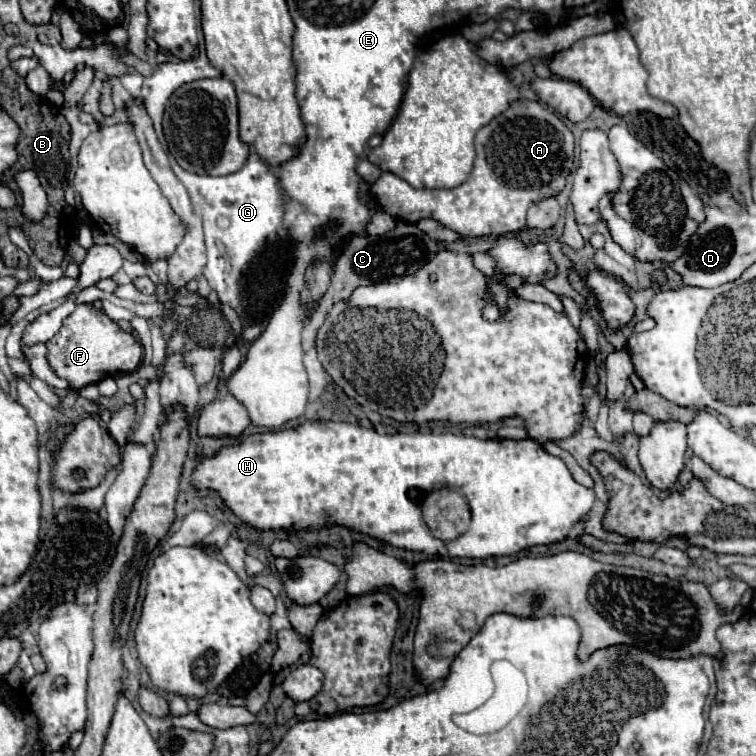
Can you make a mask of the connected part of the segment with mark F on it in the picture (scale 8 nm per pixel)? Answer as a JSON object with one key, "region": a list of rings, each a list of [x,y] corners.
{"region":[[[76,305],[74,313],[64,321],[46,347],[52,371],[56,371],[58,377],[68,379],[75,391],[104,378],[105,375],[98,372],[100,369],[106,369],[106,375],[116,375],[120,371],[132,373],[142,363],[142,345],[130,333],[122,331],[104,311],[98,311],[92,305]]]}

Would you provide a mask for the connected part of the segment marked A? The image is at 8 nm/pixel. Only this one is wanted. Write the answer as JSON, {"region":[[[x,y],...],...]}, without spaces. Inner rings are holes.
{"region":[[[518,99],[504,115],[498,115],[476,133],[476,161],[470,177],[454,189],[414,189],[394,173],[382,173],[372,185],[378,205],[394,219],[406,223],[418,223],[420,219],[434,219],[444,227],[456,231],[462,237],[490,237],[508,235],[526,227],[526,211],[532,203],[554,197],[564,189],[566,177],[574,159],[574,135],[570,129],[538,101]]]}

